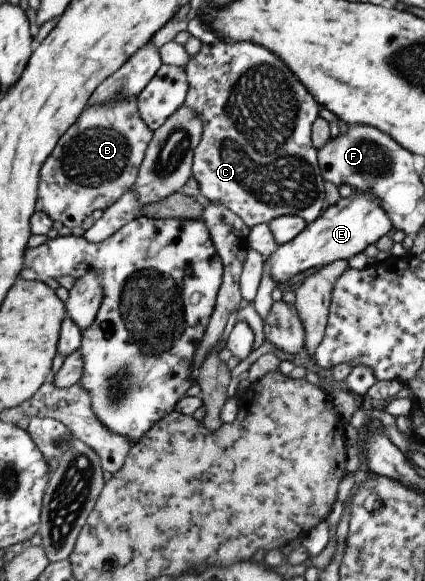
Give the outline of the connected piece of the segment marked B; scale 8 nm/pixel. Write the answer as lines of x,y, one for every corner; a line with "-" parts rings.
132,95
124,101
86,105
60,136
38,173
36,213
30,217
32,235
52,235
52,221
78,227
94,209
106,209
133,186
153,134
138,113
136,99

